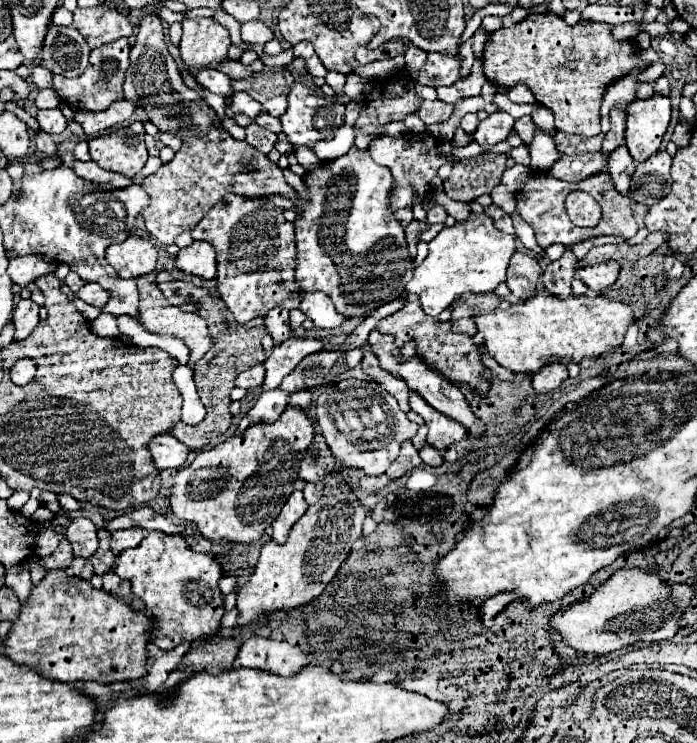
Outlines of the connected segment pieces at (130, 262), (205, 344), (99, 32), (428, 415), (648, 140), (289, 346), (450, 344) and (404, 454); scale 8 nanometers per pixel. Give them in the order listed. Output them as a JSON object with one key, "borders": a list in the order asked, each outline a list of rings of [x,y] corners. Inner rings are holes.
{"borders":[[[[130,235],[126,241],[110,245],[106,249],[106,261],[122,279],[134,279],[154,271],[158,251],[150,241],[138,235]]],[[[142,281],[138,283],[138,291],[140,291],[140,307],[138,307],[138,323],[148,329],[150,333],[156,335],[166,335],[166,337],[178,337],[186,343],[186,347],[190,349],[190,367],[204,357],[204,353],[212,347],[212,341],[208,337],[208,327],[206,321],[202,317],[198,317],[196,313],[186,313],[180,307],[174,307],[166,301],[166,297],[160,293],[160,289],[152,283],[152,281]]],[[[108,5],[76,9],[74,27],[82,33],[82,37],[92,49],[104,43],[112,43],[120,37],[132,35],[132,23],[116,9],[110,9]]],[[[410,391],[410,409],[416,411],[424,419],[424,423],[428,425],[428,437],[426,439],[432,447],[436,447],[440,451],[444,451],[448,445],[460,441],[468,433],[468,429],[464,425],[456,423],[448,415],[430,407],[416,391]]],[[[664,95],[634,99],[626,113],[626,147],[636,163],[646,161],[658,151],[670,123],[670,99]]],[[[290,337],[280,345],[274,345],[270,357],[264,361],[266,367],[266,377],[262,383],[264,391],[276,389],[282,379],[310,353],[316,353],[322,349],[322,343],[316,339],[300,339],[300,337]]],[[[406,303],[400,311],[380,319],[380,323],[376,325],[376,329],[380,333],[390,333],[396,337],[396,345],[402,347],[406,341],[414,339],[416,347],[418,347],[418,355],[432,365],[436,371],[440,371],[442,375],[446,375],[450,381],[458,381],[458,383],[468,383],[474,391],[478,391],[480,395],[484,395],[490,387],[488,379],[484,379],[480,375],[480,371],[484,369],[482,361],[480,361],[480,353],[476,351],[476,345],[472,341],[472,337],[468,335],[456,335],[450,329],[450,323],[438,323],[436,317],[428,319],[428,315],[424,315],[420,303]]],[[[404,441],[404,443],[402,443],[402,449],[400,449],[400,455],[398,455],[396,461],[388,467],[386,475],[388,475],[390,479],[398,479],[398,477],[406,475],[408,471],[412,471],[412,469],[416,469],[416,467],[420,467],[420,465],[422,465],[422,459],[420,459],[416,447],[412,445],[412,441]]]]}

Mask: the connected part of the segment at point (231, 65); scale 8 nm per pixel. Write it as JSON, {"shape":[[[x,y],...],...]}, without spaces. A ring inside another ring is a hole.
{"shape":[[[230,59],[222,61],[216,69],[222,71],[222,73],[226,73],[226,75],[232,77],[232,79],[248,79],[248,77],[252,75],[252,69],[250,69],[250,67],[242,65],[240,61],[230,61]]]}

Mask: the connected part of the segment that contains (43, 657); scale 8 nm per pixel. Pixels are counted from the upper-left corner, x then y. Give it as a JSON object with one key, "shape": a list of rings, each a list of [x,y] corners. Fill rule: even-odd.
{"shape":[[[54,569],[32,587],[30,597],[20,607],[18,619],[12,623],[10,633],[4,639],[4,655],[18,665],[36,669],[46,679],[72,683],[72,681],[98,681],[114,683],[126,679],[138,679],[146,675],[146,643],[150,641],[152,619],[142,611],[134,611],[120,597],[94,589],[90,581],[70,577],[66,569]]]}

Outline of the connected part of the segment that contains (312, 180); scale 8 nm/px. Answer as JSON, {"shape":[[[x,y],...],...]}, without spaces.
{"shape":[[[356,145],[338,159],[324,161],[318,169],[308,171],[304,177],[310,197],[302,199],[296,195],[292,199],[298,209],[294,223],[296,229],[296,283],[302,291],[322,291],[326,293],[336,311],[344,317],[364,317],[376,307],[400,297],[406,283],[412,279],[412,257],[408,253],[404,227],[394,219],[390,211],[390,191],[394,189],[394,179],[388,167],[374,163],[368,149],[358,149]]]}

